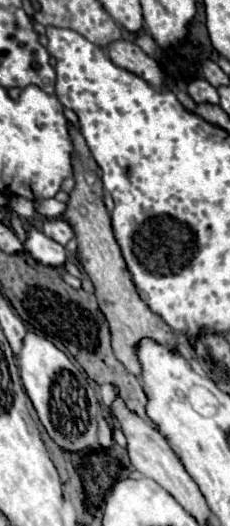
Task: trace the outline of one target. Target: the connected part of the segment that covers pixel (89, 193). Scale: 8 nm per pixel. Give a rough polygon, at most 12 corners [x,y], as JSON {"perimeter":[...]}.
{"perimeter":[[73,123],[73,179],[63,219],[133,373],[137,341],[173,347],[173,331],[137,295],[101,169]]}

